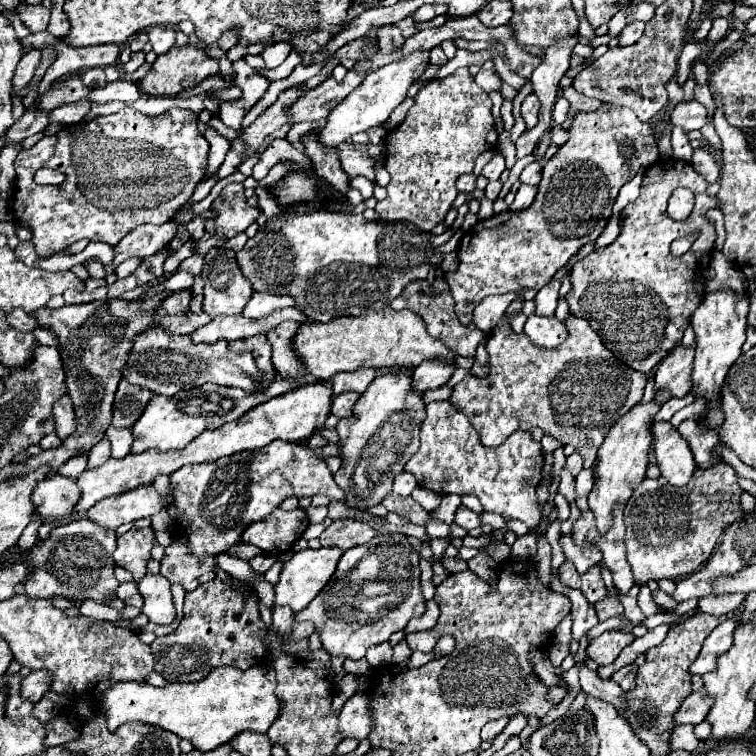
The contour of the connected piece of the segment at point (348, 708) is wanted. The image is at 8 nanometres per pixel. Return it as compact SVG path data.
M366 692L354 694L346 700L338 714L338 732L346 738L364 740L368 736L368 730L372 726L372 720L368 716L368 704L366 704Z

